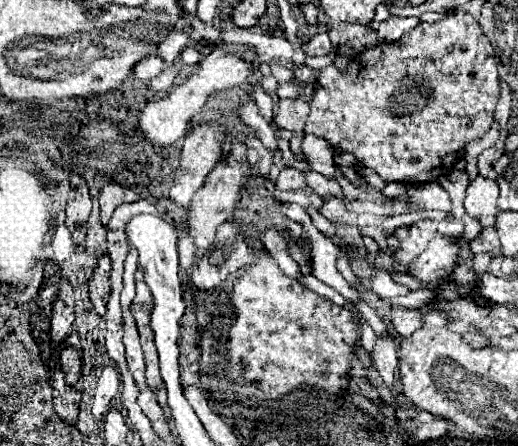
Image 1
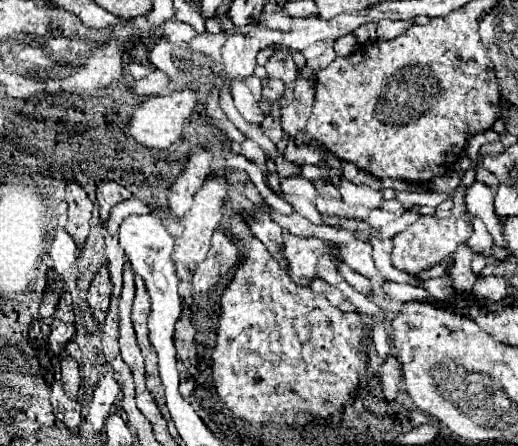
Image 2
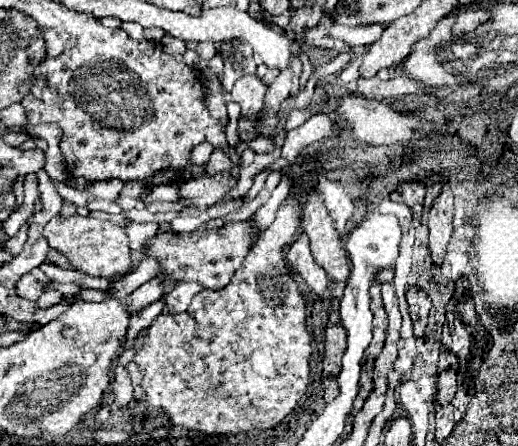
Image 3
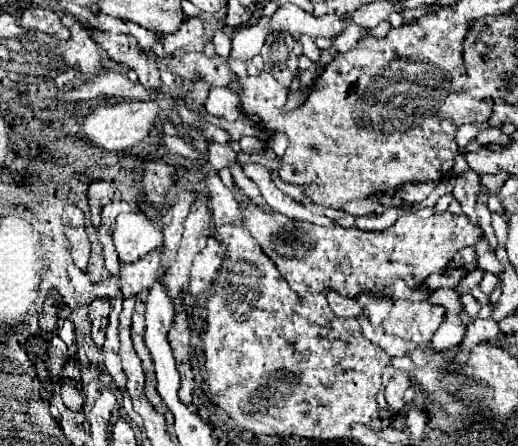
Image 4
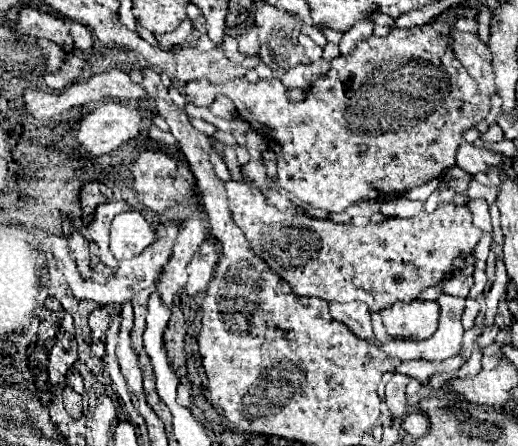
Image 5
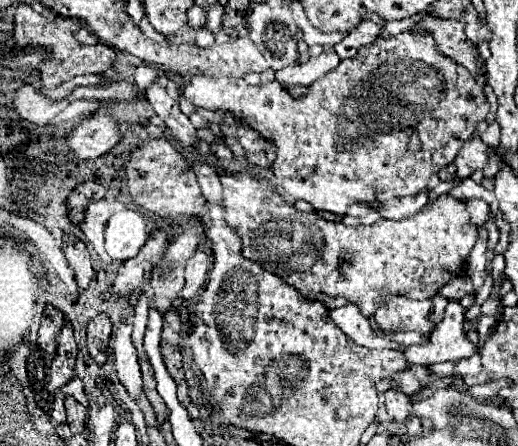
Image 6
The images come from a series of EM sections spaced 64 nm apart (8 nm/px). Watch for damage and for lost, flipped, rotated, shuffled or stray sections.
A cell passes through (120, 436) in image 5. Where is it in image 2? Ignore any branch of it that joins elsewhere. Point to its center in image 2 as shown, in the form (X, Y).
(120, 440)

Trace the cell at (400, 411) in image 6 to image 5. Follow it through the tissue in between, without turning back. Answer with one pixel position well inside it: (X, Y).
(396, 401)

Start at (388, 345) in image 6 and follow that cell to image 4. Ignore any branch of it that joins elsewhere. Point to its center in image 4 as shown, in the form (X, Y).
(343, 308)

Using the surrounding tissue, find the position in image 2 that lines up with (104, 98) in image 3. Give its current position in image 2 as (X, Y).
(413, 98)

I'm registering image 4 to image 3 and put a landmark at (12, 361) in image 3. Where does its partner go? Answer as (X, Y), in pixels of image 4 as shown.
(505, 361)

